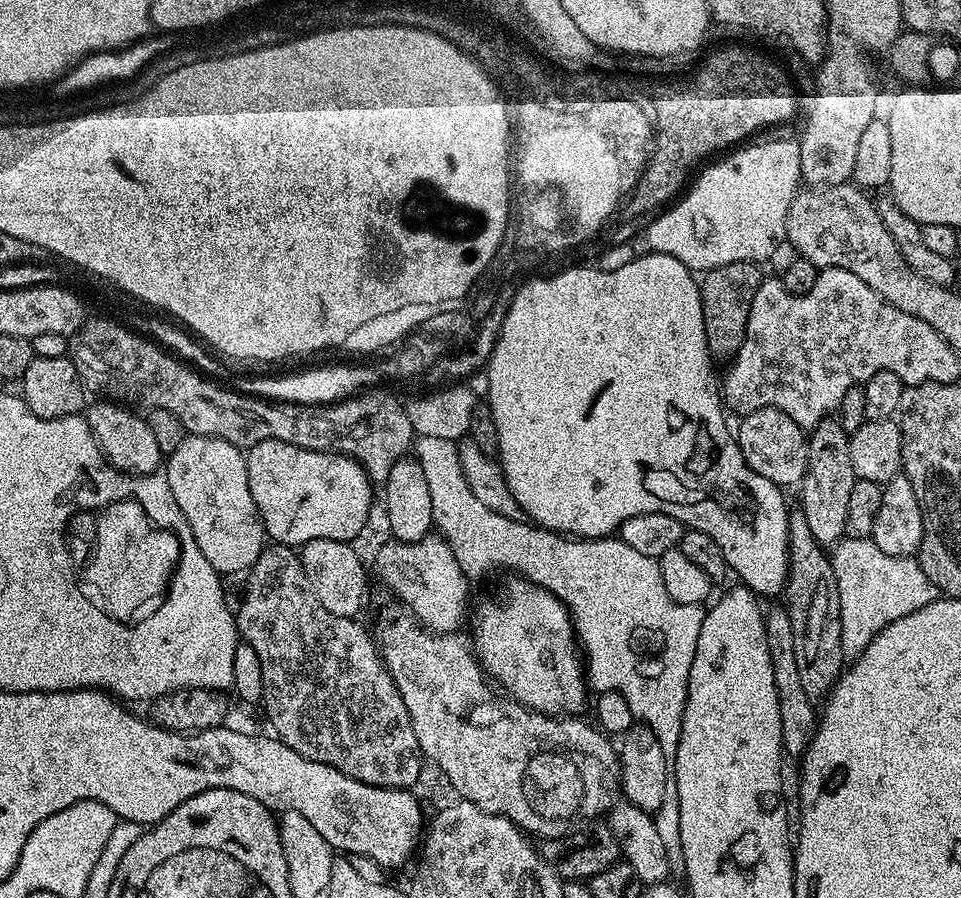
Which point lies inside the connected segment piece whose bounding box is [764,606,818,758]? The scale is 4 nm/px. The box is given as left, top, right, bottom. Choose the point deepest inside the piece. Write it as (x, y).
(799, 719)

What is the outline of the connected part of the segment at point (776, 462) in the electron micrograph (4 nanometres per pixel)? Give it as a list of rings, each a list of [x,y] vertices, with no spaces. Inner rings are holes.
[[[777,408],[754,410],[739,423],[740,429],[737,427],[734,435],[742,450],[742,458],[746,458],[746,466],[750,466],[754,474],[770,477],[775,484],[799,485],[806,474],[808,461],[808,436],[805,429],[800,428],[790,414],[782,414],[782,410]]]

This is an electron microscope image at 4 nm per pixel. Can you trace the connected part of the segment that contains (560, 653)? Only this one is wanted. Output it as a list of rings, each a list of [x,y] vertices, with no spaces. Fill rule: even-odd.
[[[512,578],[512,581],[508,584],[508,593],[504,596],[504,601],[501,604],[495,604],[494,601],[488,600],[485,604],[480,604],[476,608],[476,613],[471,613],[470,624],[472,620],[472,632],[470,631],[470,643],[473,652],[476,654],[477,660],[480,661],[482,667],[484,667],[485,672],[488,673],[489,677],[507,695],[511,696],[512,699],[517,700],[522,706],[531,708],[533,712],[544,712],[548,716],[570,716],[575,717],[584,708],[584,703],[587,702],[588,696],[590,700],[590,688],[586,683],[586,664],[582,659],[581,649],[578,647],[578,641],[576,639],[576,629],[572,627],[572,616],[568,612],[568,608],[562,601],[558,599],[554,594],[550,594],[544,588],[538,588],[535,584],[528,583],[527,580],[523,578]]]

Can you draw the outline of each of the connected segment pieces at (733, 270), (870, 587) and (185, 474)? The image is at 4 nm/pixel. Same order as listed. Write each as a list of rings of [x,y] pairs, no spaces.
[[[751,260],[730,262],[726,266],[711,268],[703,273],[699,281],[706,342],[717,361],[727,361],[740,349],[740,343],[746,334],[746,322],[750,318],[750,306],[754,302],[754,294],[758,294],[758,286],[762,279],[760,268],[759,263]]]
[[[845,538],[831,549],[830,559],[838,582],[840,617],[842,618],[842,646],[849,657],[863,654],[866,646],[890,622],[922,610],[938,599],[934,582],[922,574],[919,559],[910,556],[882,554],[871,538]]]
[[[188,434],[178,450],[167,453],[166,468],[167,464],[170,494],[174,494],[178,510],[186,514],[194,542],[198,542],[206,562],[221,574],[247,573],[264,552],[266,533],[258,506],[254,506],[254,494],[250,494],[245,453],[213,436]]]

